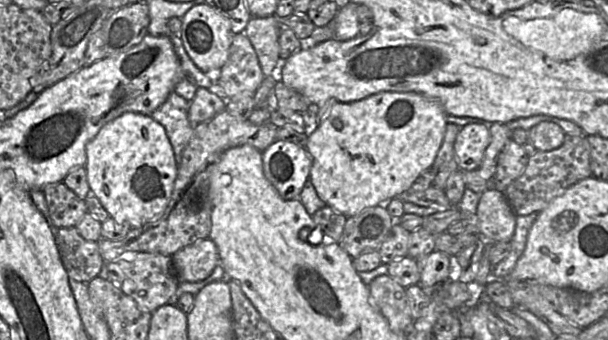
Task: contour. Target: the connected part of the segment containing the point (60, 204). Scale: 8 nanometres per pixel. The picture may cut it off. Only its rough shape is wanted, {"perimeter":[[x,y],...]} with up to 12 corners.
{"perimeter":[[63,181],[42,192],[50,223],[75,227],[88,212]]}

